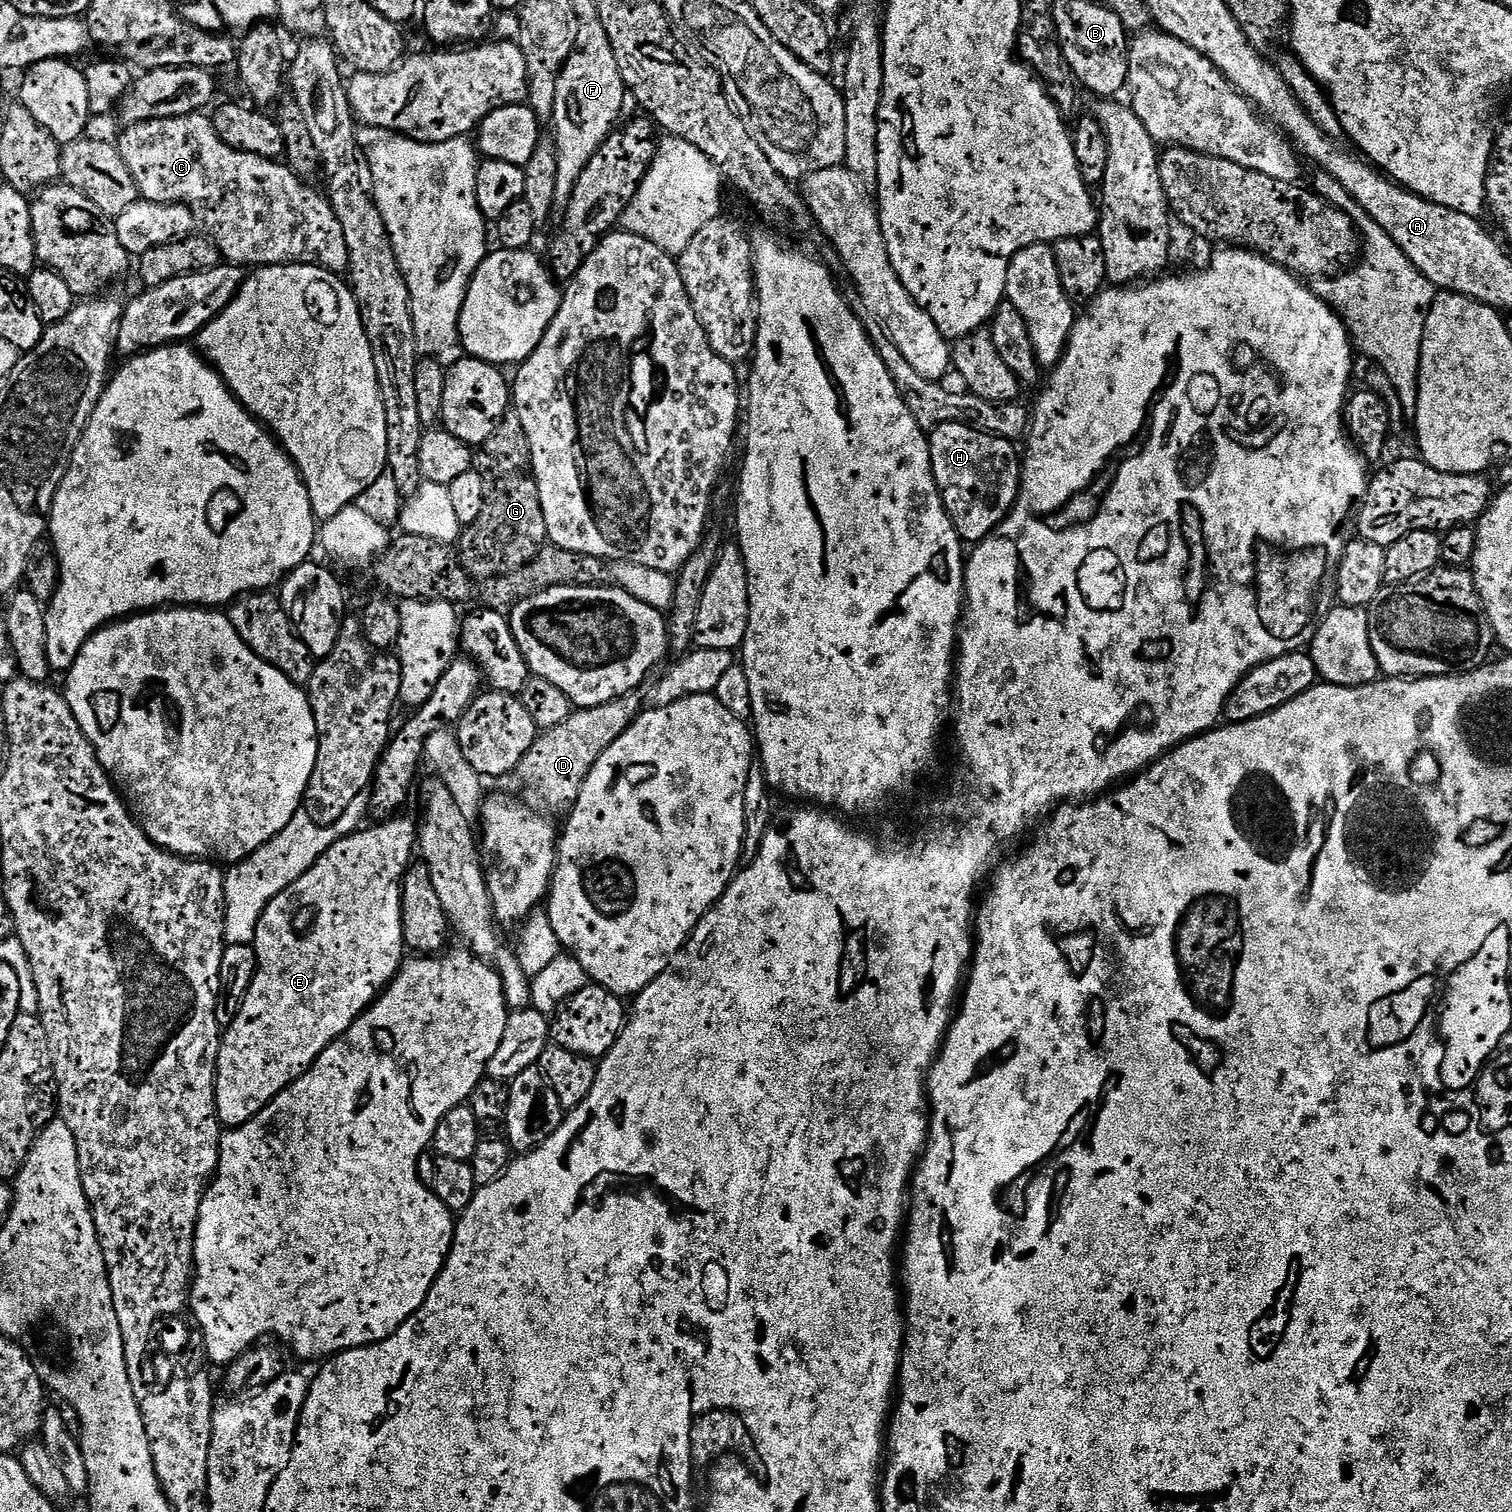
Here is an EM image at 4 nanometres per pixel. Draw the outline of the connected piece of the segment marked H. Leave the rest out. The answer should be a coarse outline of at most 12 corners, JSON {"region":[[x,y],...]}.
{"region":[[968,424],[931,429],[932,473],[961,541],[1011,514],[1013,441]]}

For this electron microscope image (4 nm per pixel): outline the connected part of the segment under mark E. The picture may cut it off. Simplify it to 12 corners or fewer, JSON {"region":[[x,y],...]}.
{"region":[[417,821],[343,836],[269,902],[220,1041],[254,1118],[391,984]]}

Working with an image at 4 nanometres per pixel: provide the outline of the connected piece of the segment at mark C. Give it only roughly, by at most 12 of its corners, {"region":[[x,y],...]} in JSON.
{"region":[[207,115],[138,122],[141,197],[237,266],[348,271],[327,195]]}

